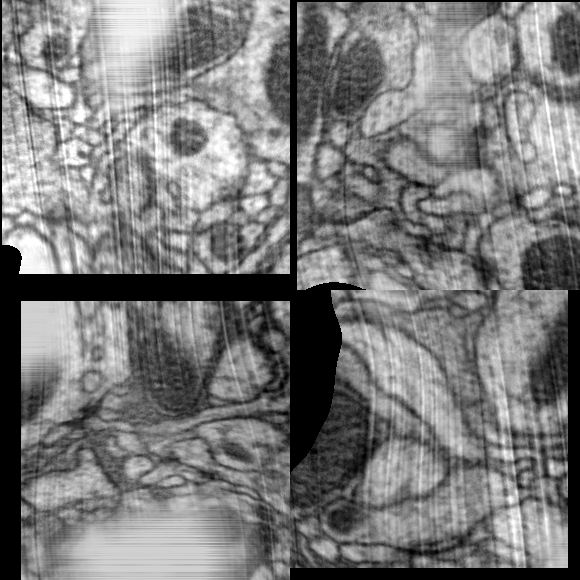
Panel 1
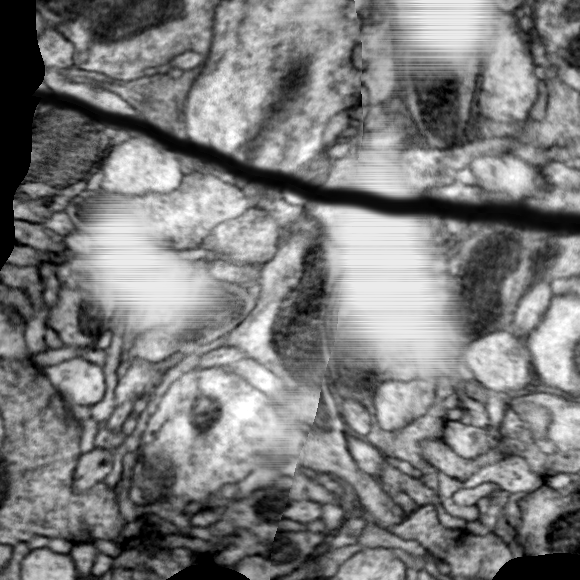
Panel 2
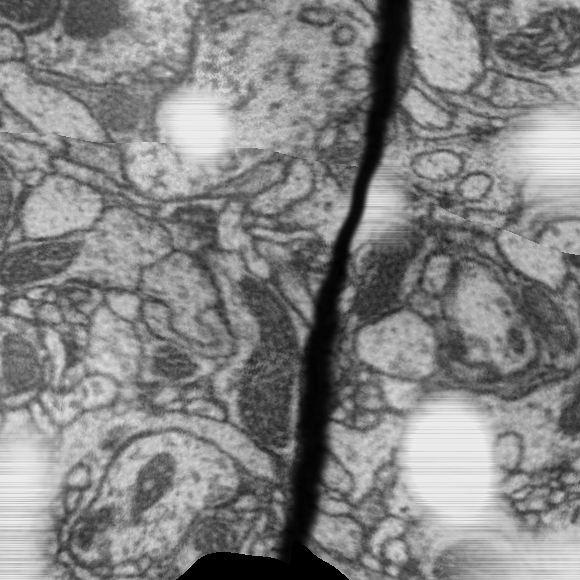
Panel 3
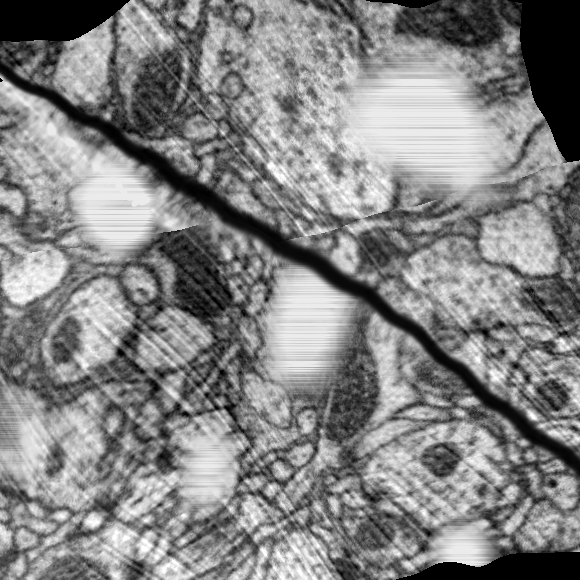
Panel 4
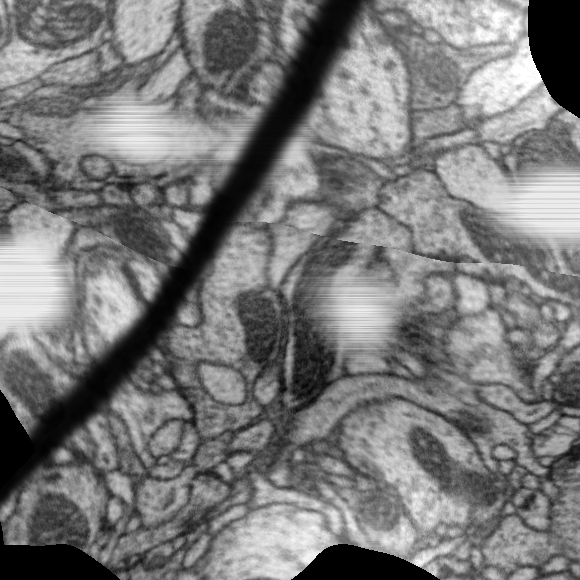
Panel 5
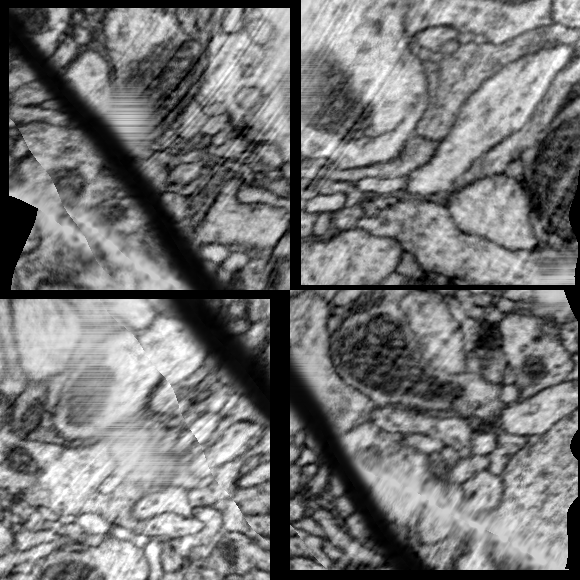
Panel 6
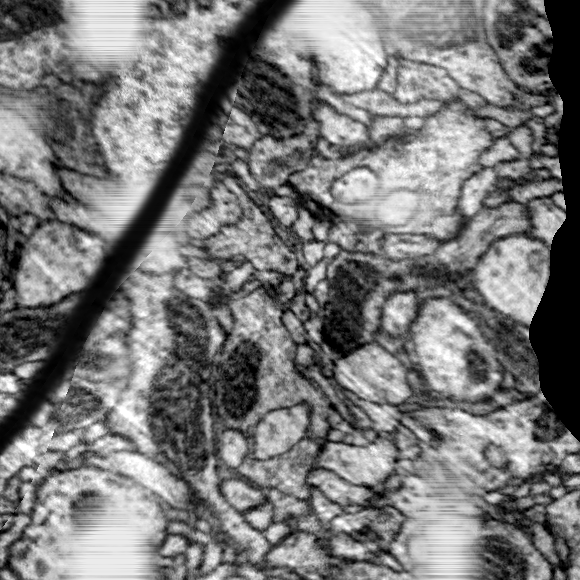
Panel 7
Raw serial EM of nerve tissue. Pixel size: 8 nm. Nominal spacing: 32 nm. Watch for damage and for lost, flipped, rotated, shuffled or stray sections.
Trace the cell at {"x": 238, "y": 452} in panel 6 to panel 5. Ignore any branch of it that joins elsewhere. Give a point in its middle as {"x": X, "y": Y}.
{"x": 166, "y": 442}

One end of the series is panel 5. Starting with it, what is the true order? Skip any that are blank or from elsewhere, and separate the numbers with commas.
5, 3, 7, 4, 2, 1, 6

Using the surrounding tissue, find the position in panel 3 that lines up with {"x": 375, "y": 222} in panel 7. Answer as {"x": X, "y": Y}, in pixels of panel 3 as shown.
{"x": 455, "y": 196}

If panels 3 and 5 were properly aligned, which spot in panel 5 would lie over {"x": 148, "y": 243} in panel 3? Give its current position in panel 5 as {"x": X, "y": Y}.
{"x": 401, "y": 203}

